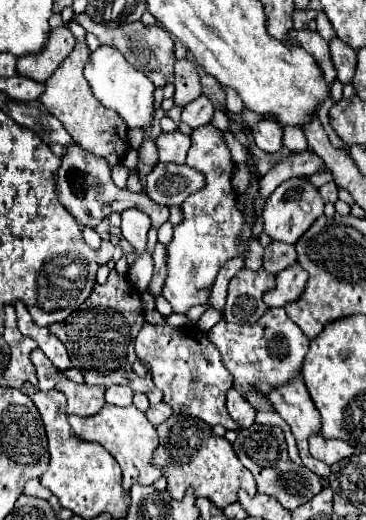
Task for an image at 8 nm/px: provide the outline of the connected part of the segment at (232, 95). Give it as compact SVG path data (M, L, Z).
M221 85L221 87L223 87L223 91L225 91L225 95L227 95L227 109L233 111L233 113L241 113L243 101L241 101L241 97L237 95L237 91L231 89L231 87L225 87L225 85Z

